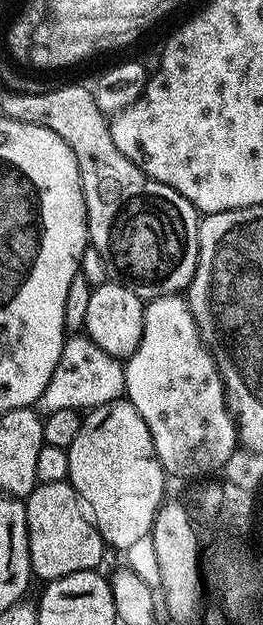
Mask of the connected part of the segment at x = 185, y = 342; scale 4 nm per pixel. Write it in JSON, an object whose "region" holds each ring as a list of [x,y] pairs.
{"region":[[[182,295],[155,296],[153,300],[147,300],[142,311],[144,331],[140,343],[134,354],[124,361],[125,396],[134,404],[136,411],[140,411],[144,423],[148,423],[158,462],[171,478],[206,477],[214,472],[217,474],[231,464],[229,461],[234,453],[234,445],[239,444],[234,418],[226,406],[226,388],[223,387],[218,368],[198,333],[189,300]]]}

